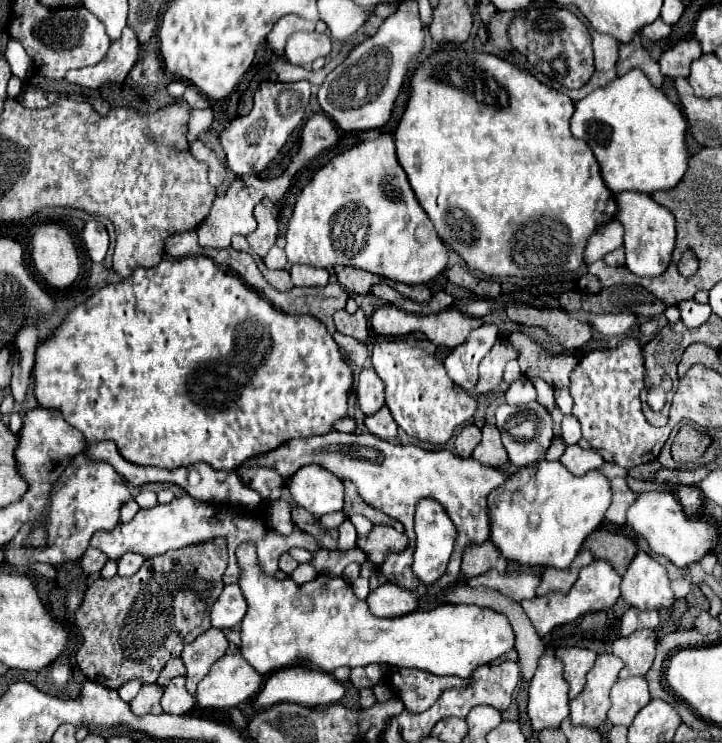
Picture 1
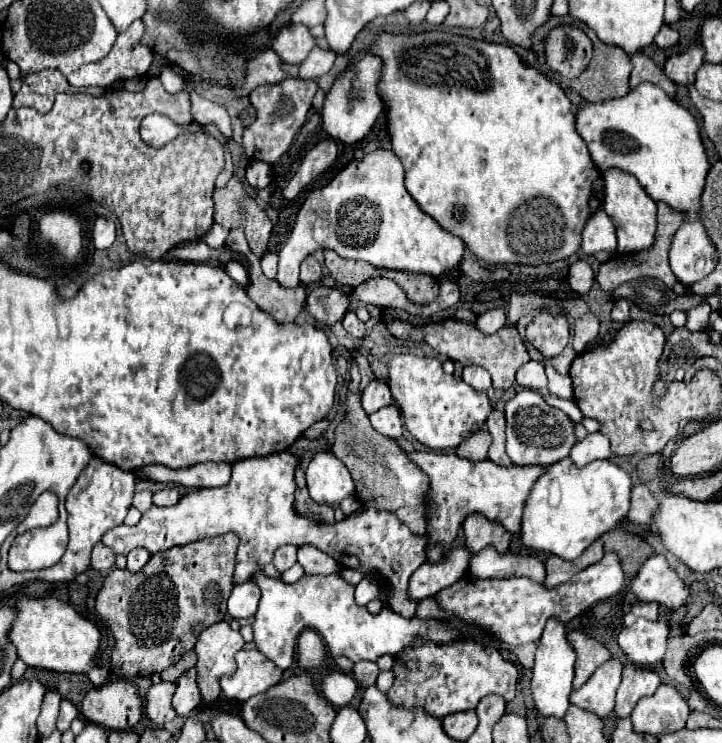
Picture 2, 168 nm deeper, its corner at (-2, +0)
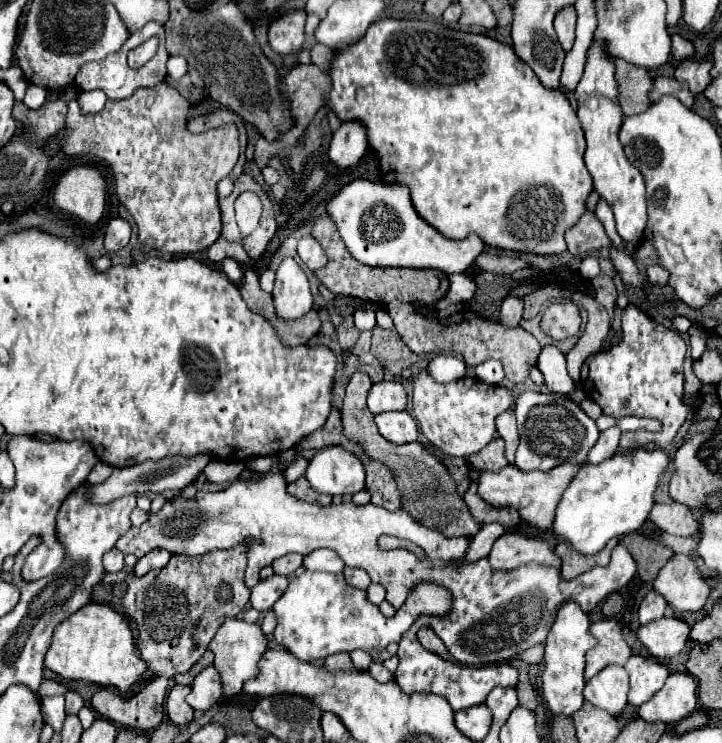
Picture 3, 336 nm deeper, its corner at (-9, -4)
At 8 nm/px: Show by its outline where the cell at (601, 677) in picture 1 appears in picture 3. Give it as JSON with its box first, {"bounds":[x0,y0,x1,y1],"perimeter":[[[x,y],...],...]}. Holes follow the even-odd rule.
{"bounds":[584,665,628,715],"perimeter":[[[612,665],[592,677],[584,687],[584,699],[594,707],[618,715],[626,707],[628,673],[620,665]]]}

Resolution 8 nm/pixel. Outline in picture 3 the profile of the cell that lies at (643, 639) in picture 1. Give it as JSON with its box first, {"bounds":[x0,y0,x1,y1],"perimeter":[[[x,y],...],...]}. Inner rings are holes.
{"bounds":[636,617,690,661],"perimeter":[[[662,617],[658,621],[642,625],[636,637],[654,659],[666,661],[684,649],[688,641],[688,633],[690,627],[684,621],[674,617]]]}

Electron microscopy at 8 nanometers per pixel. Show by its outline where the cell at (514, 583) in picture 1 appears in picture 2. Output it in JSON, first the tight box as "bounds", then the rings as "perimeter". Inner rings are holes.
{"bounds":[469,547,545,583],"perimeter":[[[485,547],[471,557],[469,573],[479,579],[505,579],[505,577],[529,577],[543,583],[545,565],[535,555],[517,555],[507,551],[507,555],[497,555],[493,547]]]}

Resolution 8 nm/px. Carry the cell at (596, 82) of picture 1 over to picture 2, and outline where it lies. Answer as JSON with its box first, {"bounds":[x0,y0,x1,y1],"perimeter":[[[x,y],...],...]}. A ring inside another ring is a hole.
{"bounds":[571,31,633,103],"perimeter":[[[593,31],[591,43],[593,59],[589,61],[589,67],[571,81],[573,89],[589,103],[625,97],[629,93],[629,75],[633,69],[629,55],[625,55],[619,47],[601,43]]]}

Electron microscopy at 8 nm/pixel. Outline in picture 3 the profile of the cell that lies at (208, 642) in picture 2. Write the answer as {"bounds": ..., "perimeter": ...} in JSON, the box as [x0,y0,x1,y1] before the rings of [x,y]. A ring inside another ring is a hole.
{"bounds":[210,619,268,697],"perimeter":[[[226,619],[220,625],[218,633],[214,635],[214,639],[210,643],[210,651],[214,653],[214,667],[220,673],[224,697],[232,697],[232,695],[240,693],[242,683],[256,677],[256,663],[258,663],[260,655],[266,651],[266,643],[268,641],[262,635],[260,625],[256,625],[256,623],[246,623],[242,619]]]}

